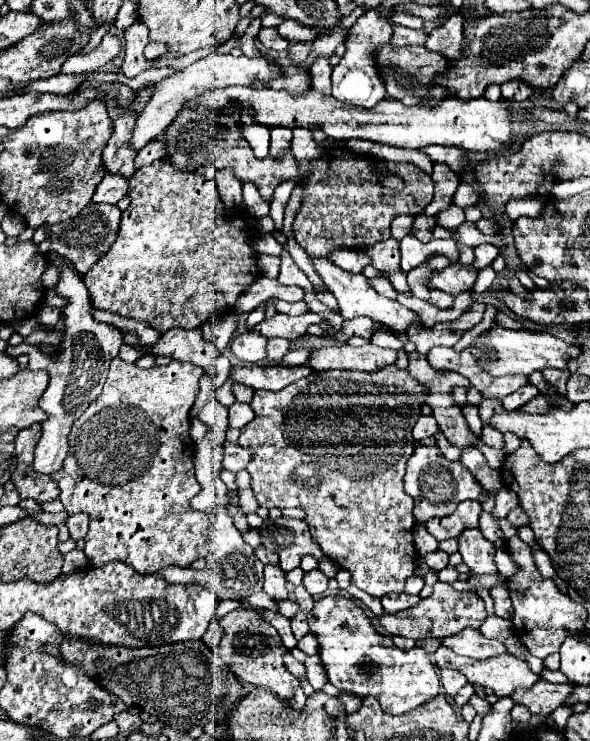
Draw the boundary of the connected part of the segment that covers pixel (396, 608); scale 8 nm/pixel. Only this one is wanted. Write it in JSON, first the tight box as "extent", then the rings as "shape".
{"extent":[381,594,421,614],"shape":[[[387,594],[381,598],[381,604],[385,608],[385,612],[389,614],[395,614],[395,612],[401,612],[405,608],[411,608],[413,604],[419,602],[421,596],[411,596],[411,594]]]}

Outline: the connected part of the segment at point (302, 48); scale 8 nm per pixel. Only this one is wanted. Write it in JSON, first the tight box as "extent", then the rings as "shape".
{"extent":[289,44,309,64],"shape":[[[293,44],[291,48],[289,48],[289,56],[293,58],[293,62],[297,62],[297,64],[301,64],[301,62],[305,62],[305,58],[309,56],[309,46],[307,44]]]}

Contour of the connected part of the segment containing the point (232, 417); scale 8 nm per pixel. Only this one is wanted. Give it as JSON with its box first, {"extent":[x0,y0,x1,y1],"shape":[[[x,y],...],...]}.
{"extent":[229,402,253,428],"shape":[[[235,402],[229,406],[229,426],[231,428],[243,428],[253,420],[253,410],[249,404]]]}

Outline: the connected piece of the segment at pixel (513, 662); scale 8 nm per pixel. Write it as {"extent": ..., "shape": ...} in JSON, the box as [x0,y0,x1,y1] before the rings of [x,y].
{"extent":[435,646,541,696],"shape":[[[441,646],[437,650],[435,656],[435,662],[439,668],[453,668],[453,670],[459,670],[463,676],[467,676],[467,680],[471,684],[479,684],[479,686],[487,686],[491,688],[497,696],[511,696],[511,690],[515,688],[531,688],[531,684],[535,684],[537,680],[541,680],[539,674],[535,674],[529,664],[525,660],[519,660],[511,654],[499,654],[491,660],[471,660],[471,658],[465,658],[465,656],[459,656],[455,652],[451,652],[449,648]]]}

